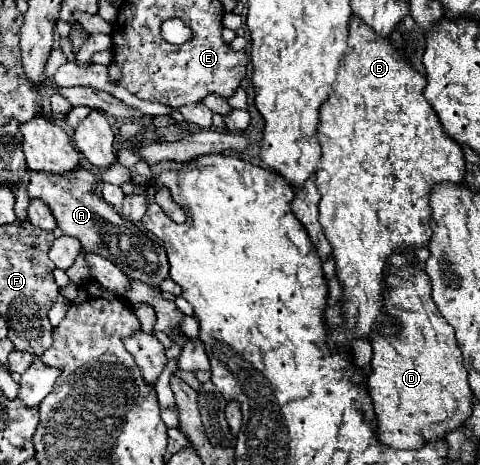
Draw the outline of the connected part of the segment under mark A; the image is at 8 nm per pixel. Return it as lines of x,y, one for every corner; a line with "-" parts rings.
82,167
76,173
68,173
68,175
38,173
38,171
28,171
28,173
30,173
28,195
32,199
34,197
42,199
52,209
52,213
56,215
58,227
66,235
76,237
86,251
104,255
104,259
112,259
112,263
116,263
116,267
120,267
128,277
144,281
150,287
160,287
160,283
168,277
168,269
170,269
162,241
152,235
148,237
132,221
126,221
102,197
90,193
92,185
96,183
94,173

